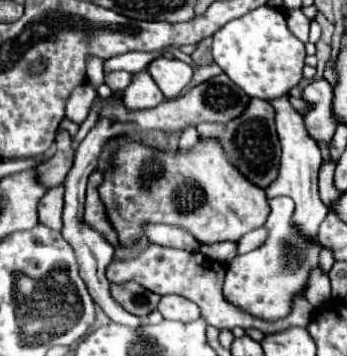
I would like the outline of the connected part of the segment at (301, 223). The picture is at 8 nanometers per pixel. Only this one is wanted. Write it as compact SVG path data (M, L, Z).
M284 94L282 98L274 98L274 102L270 102L276 110L276 132L280 138L280 146L282 146L282 160L280 160L280 174L276 178L276 182L272 182L266 190L268 198L272 196L290 196L296 204L294 208L294 228L298 230L298 234L302 234L304 238L316 240L318 238L318 226L322 224L322 220L328 214L328 208L322 204L320 196L318 196L318 170L320 170L320 150L318 144L314 144L312 136L306 130L304 124L304 116L290 104L288 100L290 96Z

